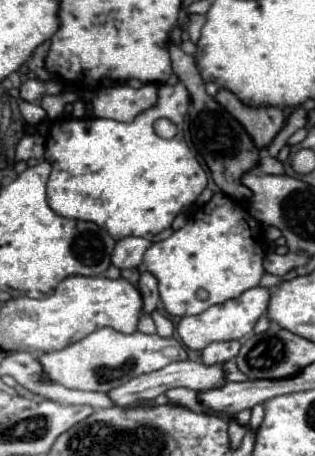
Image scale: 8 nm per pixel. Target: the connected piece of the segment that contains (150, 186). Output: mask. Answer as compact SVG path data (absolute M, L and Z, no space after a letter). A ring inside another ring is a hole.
M160 84L158 86L158 100L152 108L140 112L132 122L124 124L124 122L116 122L116 120L108 120L108 118L92 118L90 122L88 120L56 120L50 130L48 130L48 136L46 136L46 160L50 162L52 166L52 174L48 178L48 204L54 212L58 212L60 216L66 216L66 218L74 218L74 220L84 220L84 222L94 222L102 228L106 228L106 232L114 238L114 240L120 240L120 238L126 238L126 236L144 236L144 238L152 238L152 236L146 236L146 234L160 234L162 230L170 228L172 220L182 212L186 210L190 204L194 204L194 200L200 196L200 192L206 188L206 172L202 170L202 166L198 164L198 160L194 158L194 154L190 152L188 144L184 142L184 136L182 136L182 122L184 122L184 116L188 112L188 90L182 86L182 84L176 84L176 86L170 86L170 84ZM158 118L168 118L172 120L176 126L178 126L178 134L170 140L164 140L160 138L152 124L154 120Z

